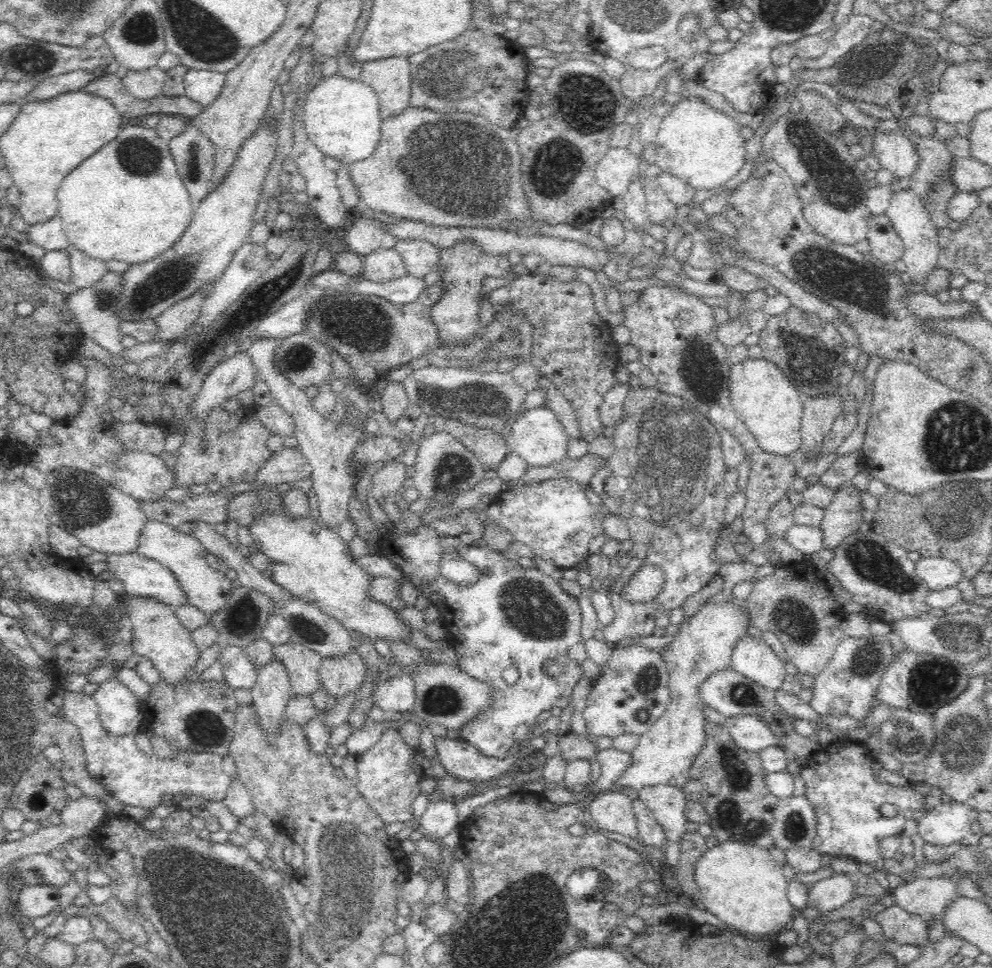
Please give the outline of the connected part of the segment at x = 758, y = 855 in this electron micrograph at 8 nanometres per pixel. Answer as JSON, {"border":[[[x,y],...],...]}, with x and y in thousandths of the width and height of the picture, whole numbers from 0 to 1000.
{"border":[[[726,870],[712,878],[701,892],[707,937],[741,959],[742,964],[759,970],[781,971],[785,963],[800,956],[801,938],[793,925],[795,910],[789,905],[788,890],[779,879],[764,873]]]}

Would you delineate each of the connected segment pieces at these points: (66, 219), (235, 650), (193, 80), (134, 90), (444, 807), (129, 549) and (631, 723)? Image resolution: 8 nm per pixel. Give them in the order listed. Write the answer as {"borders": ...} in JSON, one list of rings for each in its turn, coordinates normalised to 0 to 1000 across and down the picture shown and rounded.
{"borders":[[[[128,127],[123,130],[119,140],[115,145],[107,149],[103,155],[95,157],[95,161],[91,161],[87,167],[83,167],[79,174],[75,174],[75,178],[71,178],[71,182],[67,182],[63,190],[58,193],[57,209],[57,223],[61,226],[63,237],[70,253],[75,254],[79,259],[87,262],[87,264],[91,264],[96,269],[103,269],[106,273],[112,269],[117,269],[127,271],[130,275],[135,275],[135,273],[147,273],[147,271],[163,264],[169,256],[173,256],[175,252],[179,252],[181,244],[188,240],[188,236],[192,233],[192,227],[194,227],[194,217],[192,217],[194,215],[194,207],[192,207],[185,190],[181,188],[178,171],[170,156],[170,148],[164,143],[161,143],[155,132],[145,132]]],[[[229,667],[220,676],[225,688],[225,699],[234,713],[253,713],[258,707],[259,690],[252,684],[249,676],[239,667]]],[[[190,71],[184,81],[186,98],[204,112],[212,110],[220,101],[227,84],[227,74],[221,72]]],[[[158,67],[143,71],[142,73],[127,73],[124,75],[124,84],[127,93],[141,103],[151,103],[163,98],[163,90],[168,73]]],[[[435,824],[426,842],[421,845],[421,860],[433,868],[444,870],[458,856],[465,854],[462,848],[462,838],[459,827],[448,827],[446,824]]],[[[75,482],[58,483],[58,486],[52,486],[46,490],[46,498],[39,510],[40,524],[42,529],[48,533],[51,541],[55,541],[77,554],[83,563],[89,564],[97,570],[105,570],[107,573],[131,572],[139,566],[139,556],[149,536],[146,529],[133,512],[118,506],[117,503],[103,496],[100,492]]],[[[646,666],[619,669],[615,682],[605,689],[605,696],[598,705],[597,714],[592,722],[592,729],[587,733],[593,760],[599,764],[604,760],[621,764],[623,760],[629,760],[629,758],[645,761],[653,756],[669,739],[675,726],[673,705],[673,689],[664,671],[653,671]]]]}

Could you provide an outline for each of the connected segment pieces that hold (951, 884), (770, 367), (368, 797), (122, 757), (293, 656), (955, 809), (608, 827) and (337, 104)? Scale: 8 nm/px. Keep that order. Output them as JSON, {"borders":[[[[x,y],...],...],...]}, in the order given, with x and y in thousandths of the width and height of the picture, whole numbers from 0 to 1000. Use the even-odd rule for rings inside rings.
{"borders":[[[[957,905],[921,908],[899,919],[902,934],[913,942],[930,948],[948,947],[951,940],[966,926],[966,908]]],[[[758,370],[740,377],[736,383],[735,404],[738,421],[744,427],[747,441],[753,444],[770,466],[779,470],[798,470],[807,461],[807,432],[809,415],[804,402],[782,376],[771,371]]],[[[399,752],[390,753],[384,764],[381,764],[373,775],[360,781],[359,814],[389,852],[400,849],[408,851],[418,845],[415,829],[422,820],[426,820],[423,808],[428,804],[420,802],[414,793],[416,779],[419,776],[408,769],[404,756]]],[[[61,714],[65,729],[60,733],[80,755],[80,764],[86,784],[86,795],[95,807],[99,807],[110,821],[127,833],[157,835],[162,831],[163,820],[195,822],[204,826],[224,827],[230,816],[233,804],[227,800],[225,783],[216,777],[176,777],[171,785],[158,780],[148,781],[136,769],[136,761],[114,760],[107,756],[101,747],[94,719],[85,715]]],[[[289,663],[275,669],[275,677],[290,693],[295,719],[315,719],[325,709],[322,690],[326,680],[302,664]]],[[[972,827],[948,830],[925,846],[925,863],[932,872],[966,875],[979,860],[979,835]]],[[[622,816],[603,819],[592,834],[593,846],[605,860],[622,861],[642,867],[637,821]]],[[[338,76],[321,84],[309,97],[304,127],[328,162],[353,170],[369,165],[377,157],[383,145],[383,122],[382,103],[372,87]]]]}

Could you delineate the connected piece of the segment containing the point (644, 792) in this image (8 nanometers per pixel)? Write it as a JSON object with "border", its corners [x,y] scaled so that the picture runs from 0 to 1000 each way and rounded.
{"border":[[[675,811],[647,813],[641,818],[649,833],[657,839],[659,846],[669,857],[672,873],[669,876],[670,887],[676,893],[682,890],[685,866],[692,862],[691,843],[692,821],[689,815]]]}

